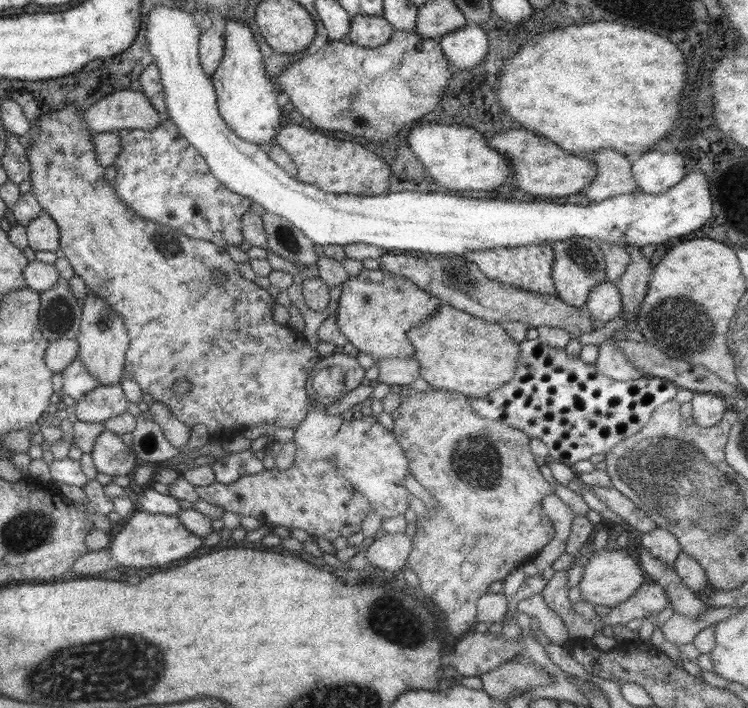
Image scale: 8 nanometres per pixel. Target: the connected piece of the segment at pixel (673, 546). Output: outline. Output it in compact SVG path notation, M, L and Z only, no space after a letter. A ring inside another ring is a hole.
M657 526L642 535L640 544L642 548L650 551L651 556L660 559L671 570L675 570L676 559L682 552L676 535Z

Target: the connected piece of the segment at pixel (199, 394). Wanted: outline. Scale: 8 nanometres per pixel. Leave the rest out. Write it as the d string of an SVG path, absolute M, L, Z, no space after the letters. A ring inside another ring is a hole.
M64 108L58 111L44 114L35 126L37 128L36 142L27 150L27 156L31 165L32 174L28 180L31 182L31 190L38 203L42 206L44 213L50 214L60 230L60 249L64 252L76 275L84 280L89 290L104 298L113 310L123 318L124 324L130 337L129 347L125 354L125 368L122 378L136 381L142 392L150 394L155 401L164 403L170 412L192 429L196 424L204 424L208 428L211 437L216 434L225 434L227 438L237 435L248 426L260 426L260 424L274 424L278 428L296 429L308 415L309 409L314 405L311 402L307 391L307 382L315 373L316 363L322 358L316 349L308 345L308 338L304 336L304 331L291 328L288 325L276 323L272 318L272 310L277 302L276 295L270 289L258 286L254 281L244 279L240 275L239 264L236 263L228 252L216 244L200 239L193 239L181 234L178 230L172 229L162 224L146 221L136 216L130 211L128 206L118 198L114 186L111 185L104 176L105 168L102 167L96 154L94 153L93 137L94 134L87 128L83 113L76 108ZM222 269L226 273L226 280L220 284L214 284L212 271ZM176 380L188 380L192 384L190 393L178 395L174 393L174 382Z

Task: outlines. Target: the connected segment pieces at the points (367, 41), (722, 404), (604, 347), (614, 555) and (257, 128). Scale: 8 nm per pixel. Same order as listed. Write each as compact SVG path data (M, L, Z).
M356 15L352 17L346 40L358 46L374 48L388 42L394 29L394 25L390 24L383 15Z
M695 393L692 401L692 419L698 426L710 428L722 420L731 406L729 399L712 393Z
M606 340L598 345L596 369L607 378L624 382L629 379L641 378L642 374L630 362L630 358L616 346L613 340Z
M604 547L597 550L584 566L582 581L578 585L581 590L582 600L593 605L609 606L614 608L628 600L630 595L644 583L648 582L648 576L636 562L626 548L610 550Z
M226 19L224 56L211 77L217 93L217 108L227 126L253 144L266 147L275 140L276 128L282 126L282 110L277 98L279 88L266 73L266 62L250 26L240 19Z

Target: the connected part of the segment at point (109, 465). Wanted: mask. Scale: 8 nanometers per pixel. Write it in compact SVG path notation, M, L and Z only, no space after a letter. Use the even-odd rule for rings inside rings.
M106 428L96 439L91 455L96 470L110 476L133 476L141 464L131 447L122 441L122 437Z

